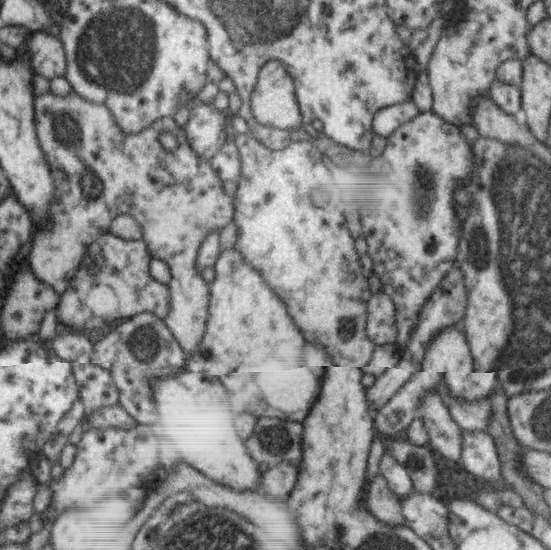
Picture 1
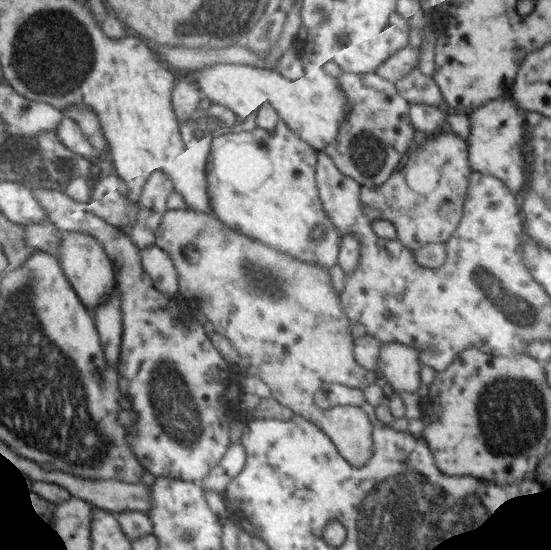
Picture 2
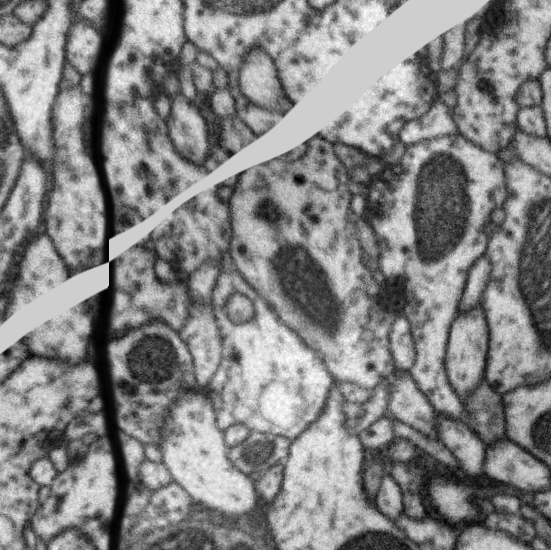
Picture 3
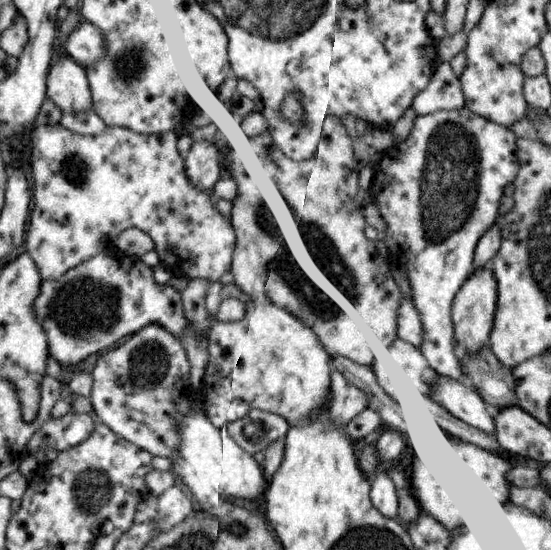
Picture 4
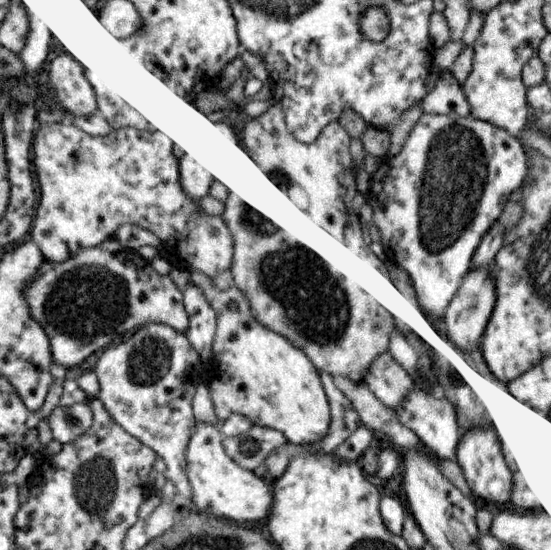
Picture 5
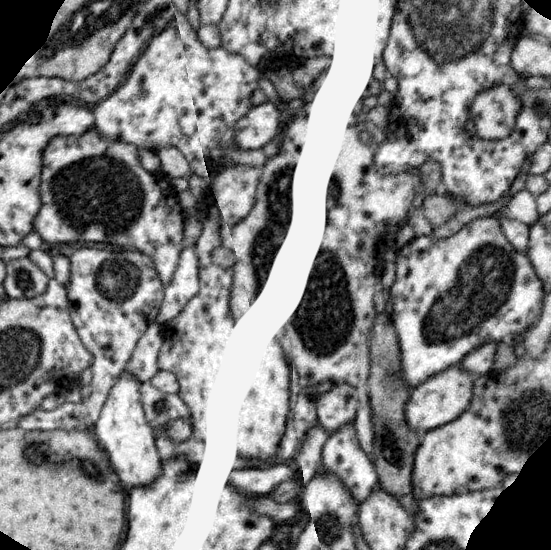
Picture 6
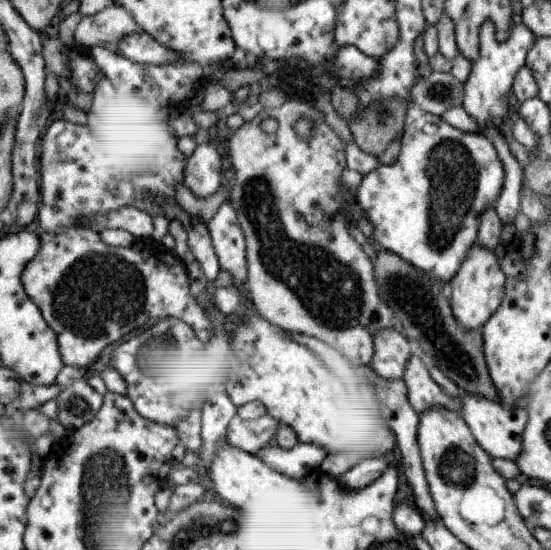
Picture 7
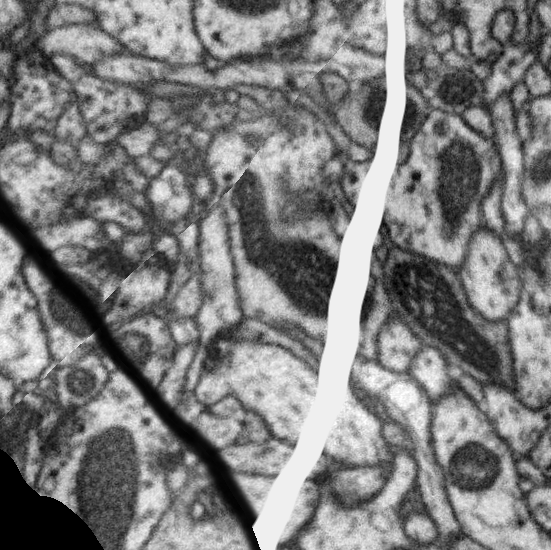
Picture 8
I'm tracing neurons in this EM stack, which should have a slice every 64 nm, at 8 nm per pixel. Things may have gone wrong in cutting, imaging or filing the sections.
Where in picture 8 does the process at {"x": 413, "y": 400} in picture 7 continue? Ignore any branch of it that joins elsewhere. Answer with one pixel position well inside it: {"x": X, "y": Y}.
{"x": 428, "y": 367}

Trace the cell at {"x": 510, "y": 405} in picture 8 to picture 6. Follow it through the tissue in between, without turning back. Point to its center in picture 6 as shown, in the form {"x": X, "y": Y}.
{"x": 385, "y": 524}

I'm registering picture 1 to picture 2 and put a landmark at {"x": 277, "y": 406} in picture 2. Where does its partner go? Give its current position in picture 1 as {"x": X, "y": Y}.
{"x": 330, "y": 151}

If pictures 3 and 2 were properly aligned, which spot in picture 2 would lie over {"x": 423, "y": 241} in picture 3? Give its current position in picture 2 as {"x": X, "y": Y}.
{"x": 173, "y": 365}

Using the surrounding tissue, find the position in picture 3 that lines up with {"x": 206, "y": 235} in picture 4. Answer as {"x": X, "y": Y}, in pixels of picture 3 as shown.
{"x": 204, "y": 222}

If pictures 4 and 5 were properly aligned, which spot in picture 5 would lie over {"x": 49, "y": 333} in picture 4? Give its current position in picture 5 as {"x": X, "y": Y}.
{"x": 51, "y": 327}

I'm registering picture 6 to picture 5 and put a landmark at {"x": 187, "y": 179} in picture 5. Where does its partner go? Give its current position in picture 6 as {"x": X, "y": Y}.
{"x": 253, "y": 124}

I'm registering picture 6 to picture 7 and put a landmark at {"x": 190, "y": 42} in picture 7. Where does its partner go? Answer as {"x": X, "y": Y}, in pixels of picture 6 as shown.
{"x": 314, "y": 16}

